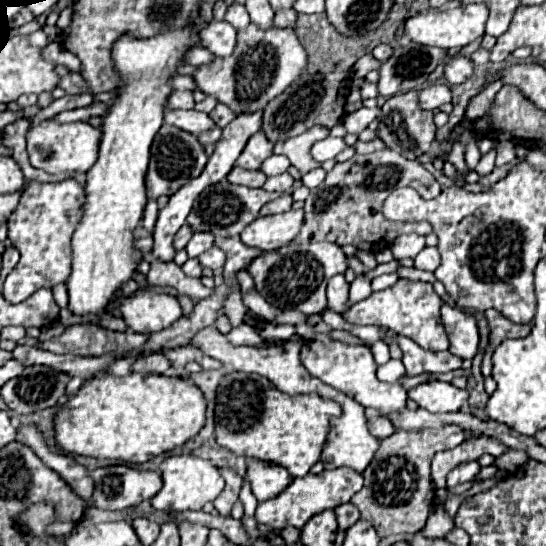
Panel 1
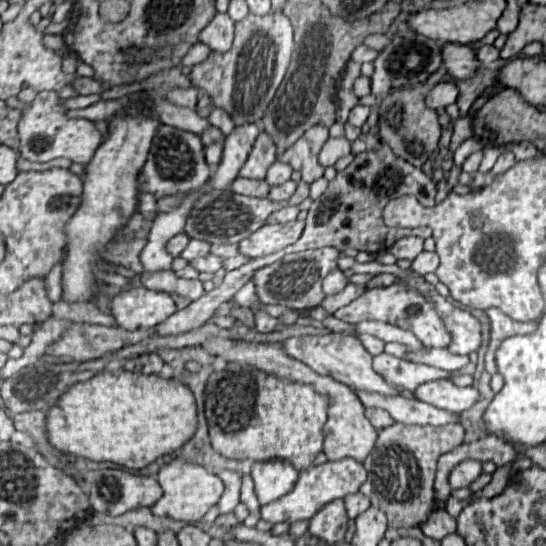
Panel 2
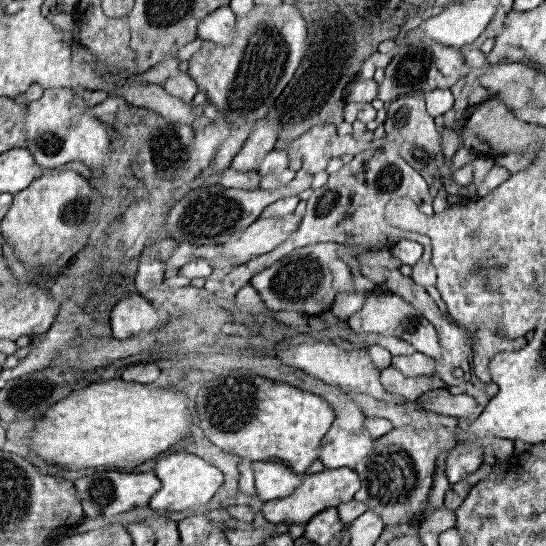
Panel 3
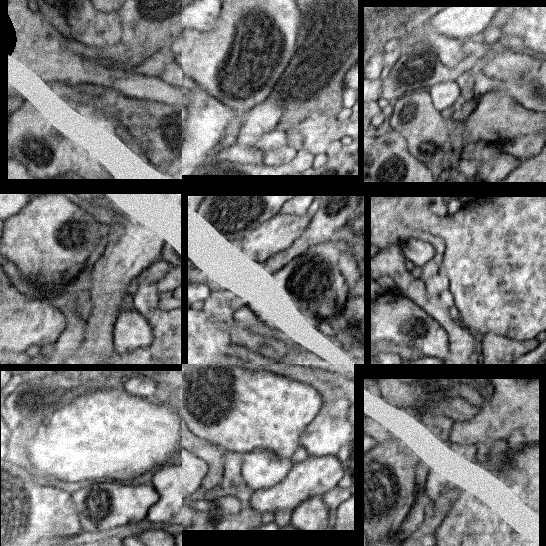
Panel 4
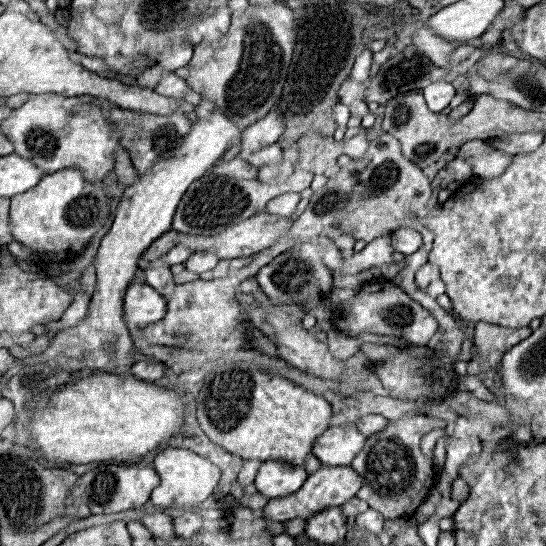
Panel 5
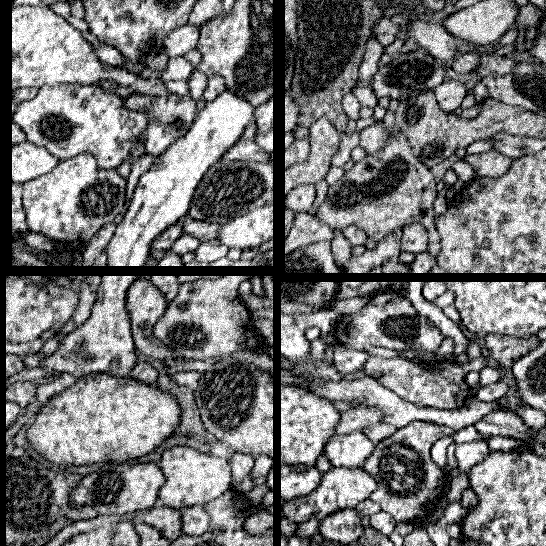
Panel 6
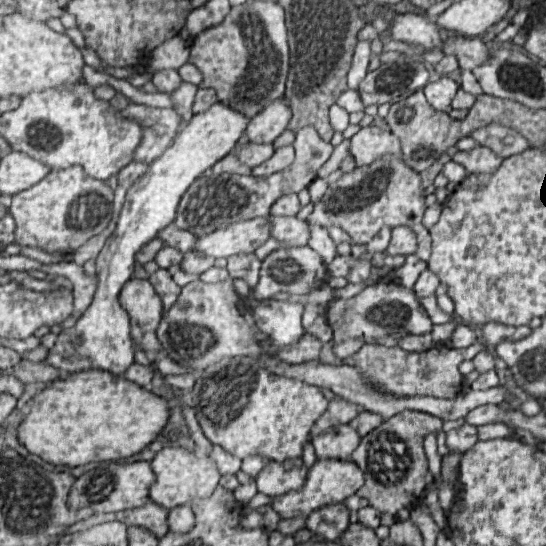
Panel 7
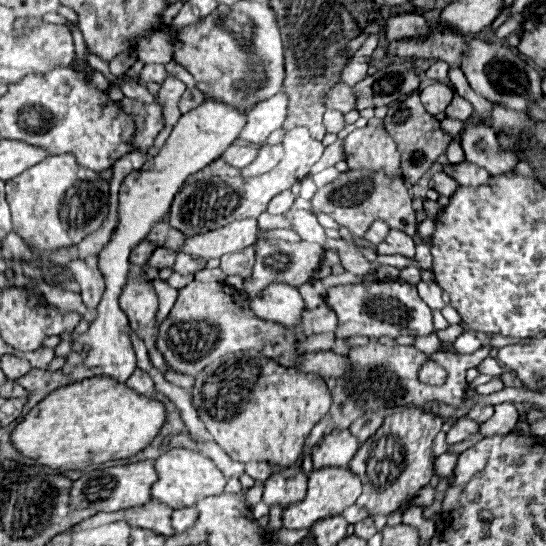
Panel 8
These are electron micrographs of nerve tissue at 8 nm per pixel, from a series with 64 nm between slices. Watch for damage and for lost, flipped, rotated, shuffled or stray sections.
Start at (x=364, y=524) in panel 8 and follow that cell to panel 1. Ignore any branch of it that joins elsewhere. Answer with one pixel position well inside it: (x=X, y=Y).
(x=361, y=543)

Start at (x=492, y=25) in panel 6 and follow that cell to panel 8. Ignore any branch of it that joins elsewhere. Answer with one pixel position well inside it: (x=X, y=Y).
(x=473, y=14)

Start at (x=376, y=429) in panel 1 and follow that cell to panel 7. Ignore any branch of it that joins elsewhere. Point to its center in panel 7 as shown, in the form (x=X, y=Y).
(x=363, y=425)

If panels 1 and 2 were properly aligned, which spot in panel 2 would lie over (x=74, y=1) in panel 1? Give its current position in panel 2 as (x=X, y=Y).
(x=79, y=3)

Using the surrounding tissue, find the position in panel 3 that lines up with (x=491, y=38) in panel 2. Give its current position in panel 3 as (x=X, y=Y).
(x=480, y=43)

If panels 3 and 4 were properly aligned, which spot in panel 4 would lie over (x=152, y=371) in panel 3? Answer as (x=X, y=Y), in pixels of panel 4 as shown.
(x=150, y=382)

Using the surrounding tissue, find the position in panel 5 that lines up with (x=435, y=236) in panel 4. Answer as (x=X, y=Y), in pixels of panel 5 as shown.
(x=425, y=225)

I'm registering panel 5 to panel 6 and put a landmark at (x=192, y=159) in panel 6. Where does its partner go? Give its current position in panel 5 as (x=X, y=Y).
(x=178, y=172)

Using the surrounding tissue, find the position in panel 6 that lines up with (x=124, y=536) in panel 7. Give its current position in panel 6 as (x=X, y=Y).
(x=131, y=536)

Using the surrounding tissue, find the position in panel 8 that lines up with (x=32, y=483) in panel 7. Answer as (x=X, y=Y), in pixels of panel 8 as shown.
(x=29, y=485)

